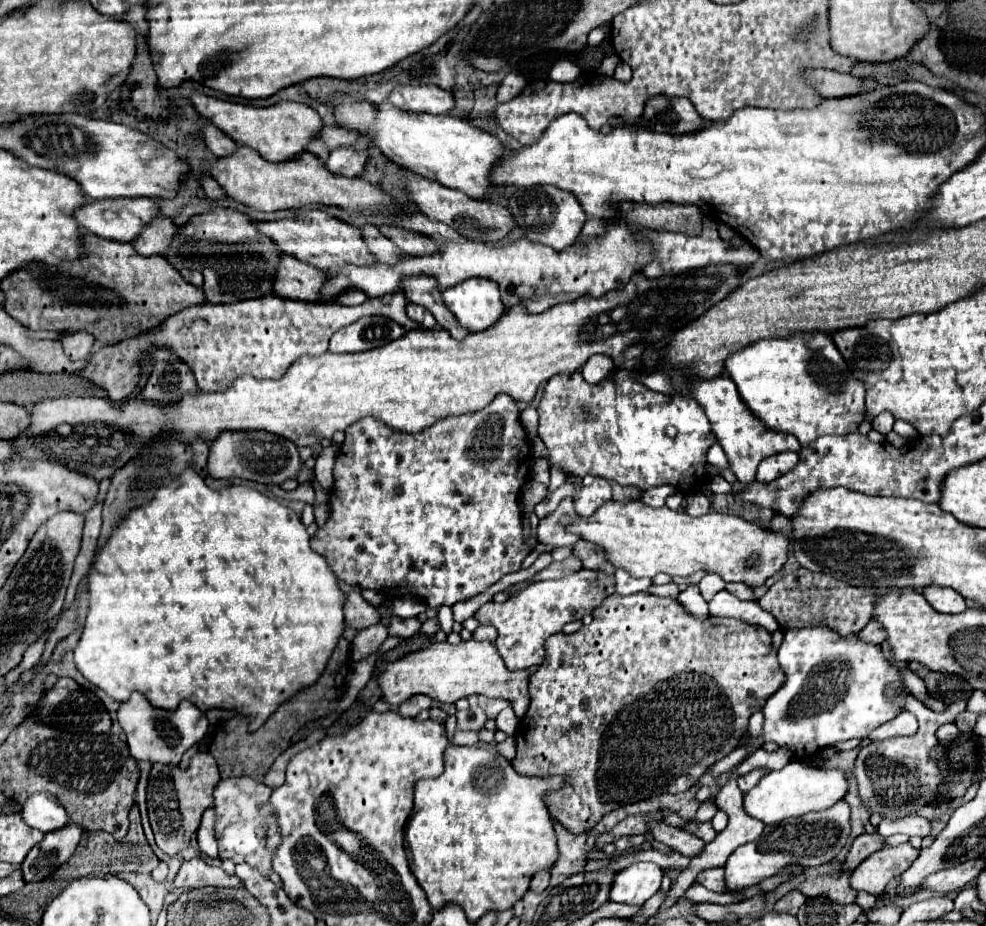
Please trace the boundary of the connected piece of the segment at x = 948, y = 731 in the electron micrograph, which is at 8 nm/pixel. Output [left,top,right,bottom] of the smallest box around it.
[936,723,960,741]

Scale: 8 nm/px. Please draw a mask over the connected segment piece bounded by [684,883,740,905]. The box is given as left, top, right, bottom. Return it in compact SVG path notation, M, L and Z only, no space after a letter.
M694 883L694 885L690 885L688 891L684 893L684 899L688 899L690 903L712 901L712 903L720 903L720 905L730 905L730 903L734 903L734 901L740 899L740 897L734 897L734 893L732 893L732 895L716 895L716 893L712 893L712 891L704 889L700 883Z

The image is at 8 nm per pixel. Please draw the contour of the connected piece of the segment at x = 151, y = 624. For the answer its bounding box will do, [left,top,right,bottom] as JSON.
[74,471,346,733]

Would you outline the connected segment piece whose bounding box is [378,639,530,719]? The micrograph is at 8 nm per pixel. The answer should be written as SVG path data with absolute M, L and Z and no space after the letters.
M448 641L434 643L428 649L410 653L402 657L400 661L394 661L386 667L386 671L378 677L378 683L384 691L382 701L390 705L400 705L408 701L412 695L428 695L440 703L456 703L462 697L474 695L486 695L492 699L506 699L514 705L516 717L522 719L526 713L526 707L530 705L528 695L528 671L510 671L500 657L496 643L490 641L462 641L458 645L452 645Z

